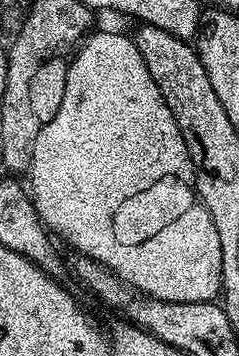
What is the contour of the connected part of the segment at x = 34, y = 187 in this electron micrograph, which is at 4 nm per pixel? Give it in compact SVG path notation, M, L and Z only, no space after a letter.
M102 33L99 37L91 36L89 40L81 46L80 51L75 52L72 60L69 63L67 71L67 86L64 89L63 103L60 104L60 109L56 112L55 118L50 123L44 125L39 133L39 138L35 143L35 154L32 155L31 165L28 170L28 189L34 199L34 205L38 208L38 214L42 217L42 224L47 226L51 234L63 237L66 241L71 241L85 256L91 257L93 261L99 261L102 265L106 265L110 270L117 275L120 280L129 285L130 288L138 290L140 293L145 293L147 297L155 297L161 301L171 301L172 303L196 303L197 301L214 301L222 291L222 260L220 259L220 235L216 235L216 227L212 227L212 219L208 215L208 211L204 208L201 201L191 199L183 203L179 209L174 209L170 213L171 221L162 221L158 225L158 185L186 185L189 186L192 181L194 168L190 162L188 155L188 147L184 143L184 135L180 135L180 127L176 127L176 119L172 119L172 111L168 111L168 103L164 103L164 95L160 95L160 87L156 87L152 75L148 75L148 67L144 67L144 59L140 55L140 51L134 46L133 40L129 36L121 37L118 33Z

